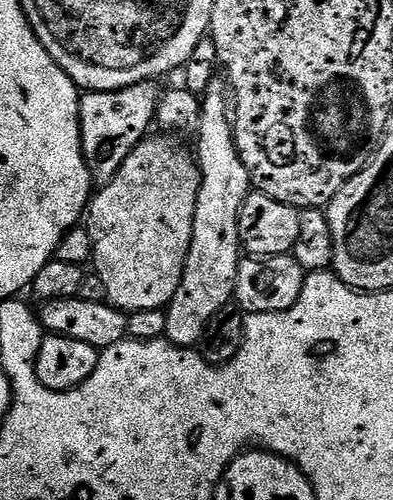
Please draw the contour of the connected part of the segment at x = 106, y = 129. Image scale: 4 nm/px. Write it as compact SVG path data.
M156 80L140 81L131 87L123 87L115 91L102 93L81 93L81 150L98 186L103 186L119 171L121 164L131 155L139 142L145 140L154 128L157 116L157 103L161 99L162 90L157 89Z

